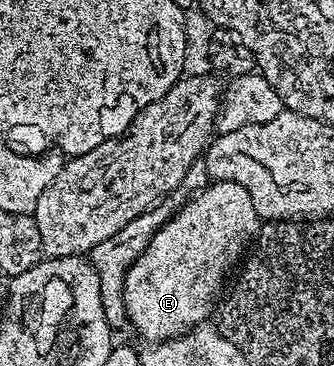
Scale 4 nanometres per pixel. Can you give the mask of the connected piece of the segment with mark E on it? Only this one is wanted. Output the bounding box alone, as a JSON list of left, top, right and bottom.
[121,180,260,342]

